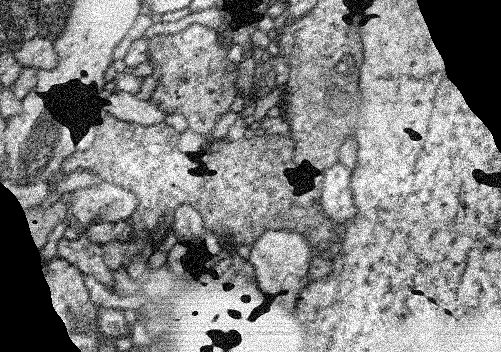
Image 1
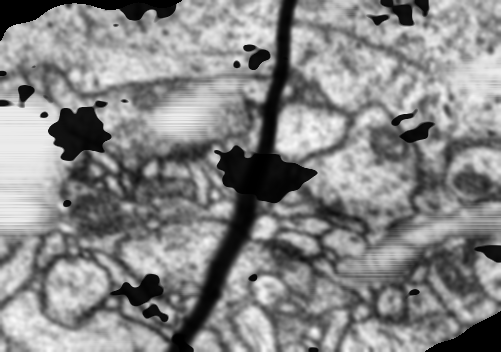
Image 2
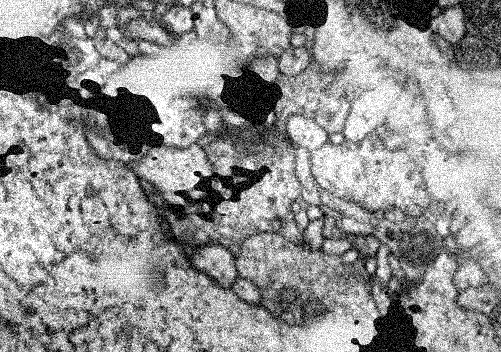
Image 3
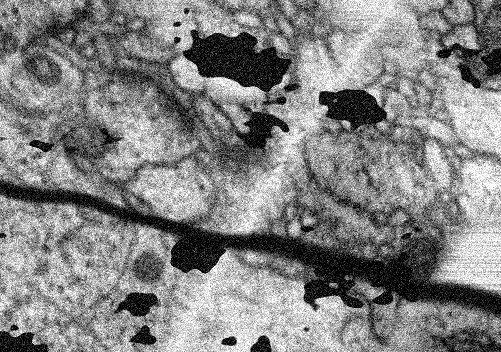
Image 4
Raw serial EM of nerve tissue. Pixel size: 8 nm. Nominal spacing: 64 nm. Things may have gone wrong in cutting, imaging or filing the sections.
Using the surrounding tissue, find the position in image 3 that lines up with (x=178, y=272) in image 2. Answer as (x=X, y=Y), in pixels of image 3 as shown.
(x=385, y=162)

